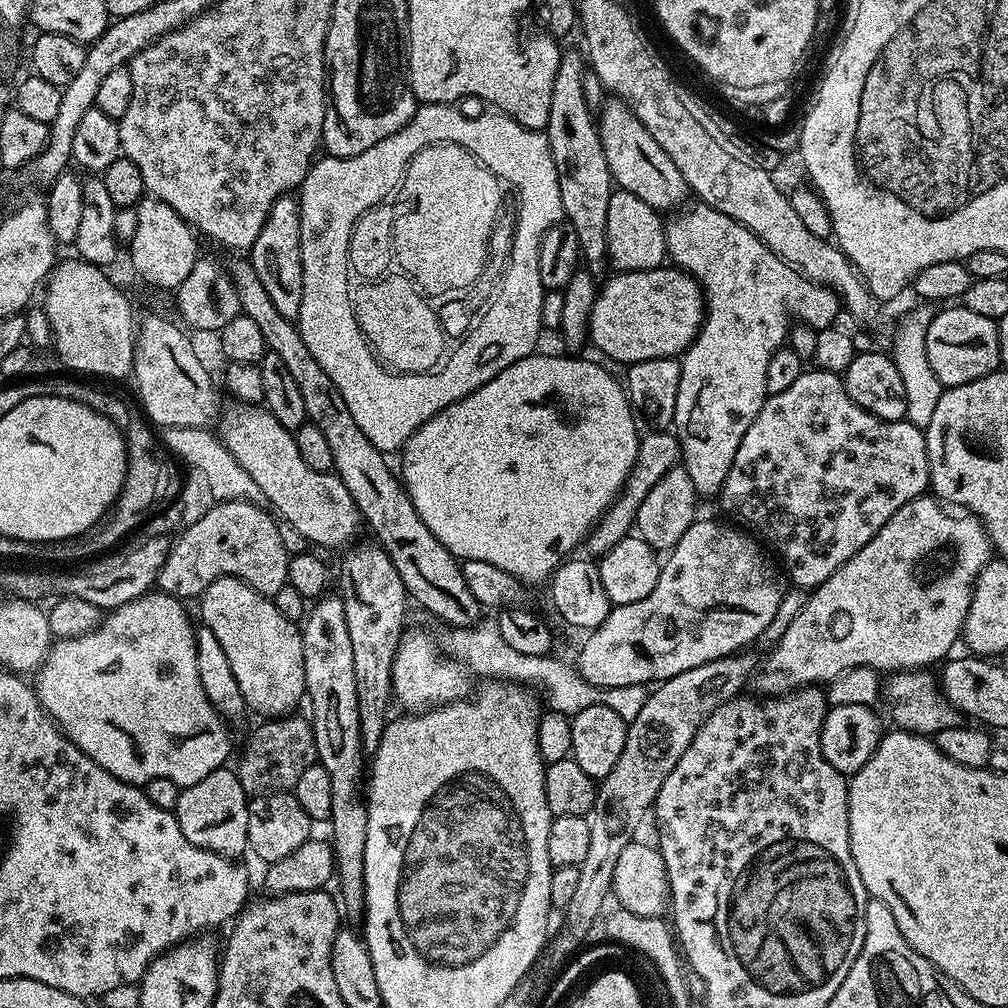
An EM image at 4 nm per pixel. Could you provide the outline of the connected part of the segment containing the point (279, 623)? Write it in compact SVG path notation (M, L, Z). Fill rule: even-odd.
M236 576L218 578L199 597L200 616L203 627L209 628L218 638L226 659L230 661L230 670L238 678L242 698L249 709L252 708L260 718L279 718L287 716L299 700L306 696L304 687L304 659L302 658L302 632L297 621L284 617L278 610L275 599L255 592L245 580Z

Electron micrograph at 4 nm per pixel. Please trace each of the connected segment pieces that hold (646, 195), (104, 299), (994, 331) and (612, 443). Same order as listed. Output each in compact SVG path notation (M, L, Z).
M609 99L599 109L598 127L602 150L606 154L606 162L612 171L613 181L623 191L642 198L642 202L646 202L646 206L657 210L665 210L664 208L672 208L668 210L679 209L683 205L680 203L686 198L689 199L688 183L682 178L682 174L678 174L678 166L674 166L674 162L670 162L670 154L666 154L666 150L662 150L662 146L658 146L658 142L654 142L650 130L646 130L646 126L642 126L642 122L638 122L635 114L621 100Z
M79 258L71 259L61 259L57 263L43 289L44 316L52 327L52 340L61 362L73 368L76 371L73 373L88 378L105 376L108 380L120 380L123 376L131 377L138 316L132 313L127 294L107 276L109 273L105 269Z
M963 306L941 308L944 309L933 315L926 330L926 358L930 358L930 370L934 370L938 382L945 388L953 388L997 371L1001 367L999 323Z
M533 354L522 358L518 362L514 362L510 366L506 366L506 370L502 370L494 378L490 378L490 382L486 382L482 386L478 386L478 390L474 390L466 398L462 398L458 402L454 402L446 410L442 410L434 418L430 418L423 424L418 431L408 440L402 449L402 457L404 456L404 472L402 471L402 483L408 490L409 498L414 502L414 510L422 518L422 522L426 522L426 526L430 526L430 534L434 534L434 538L438 538L438 542L442 542L442 546L446 546L450 550L450 554L454 554L457 560L463 562L473 560L474 562L486 562L490 566L498 566L498 570L506 570L506 574L515 576L517 580L525 585L540 584L549 579L552 573L556 571L559 564L563 564L565 560L573 555L572 552L576 547L583 545L587 541L589 532L596 527L596 523L600 521L601 516L608 511L609 506L616 501L616 497L624 490L625 484L628 482L628 475L632 473L632 468L636 464L636 455L638 454L638 446L642 435L641 429L636 429L637 417L634 415L634 409L630 401L628 401L627 391L622 387L619 379L615 380L606 369L600 364L595 364L592 360L579 360L579 355L568 354L572 356L540 356L541 354Z

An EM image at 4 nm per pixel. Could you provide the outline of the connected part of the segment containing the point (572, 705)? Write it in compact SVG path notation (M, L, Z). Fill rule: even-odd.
M484 618L479 624L470 628L454 628L447 633L444 644L447 655L453 660L459 660L465 665L469 673L484 676L480 678L493 678L498 682L511 682L531 686L533 689L541 688L548 699L547 707L554 712L560 712L566 717L577 716L586 706L601 704L610 706L618 718L629 721L638 718L638 710L646 702L649 689L645 685L614 686L613 688L597 688L579 675L577 669L564 660L555 660L555 655L535 656L522 654L513 650L502 639L502 630L498 630L495 619Z

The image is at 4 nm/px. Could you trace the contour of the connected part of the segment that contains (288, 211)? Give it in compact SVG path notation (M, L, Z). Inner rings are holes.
M295 195L280 196L270 206L266 222L252 243L250 259L258 282L270 294L270 302L278 309L282 318L296 322L304 309L304 259L302 258L302 222L300 221L300 201Z

